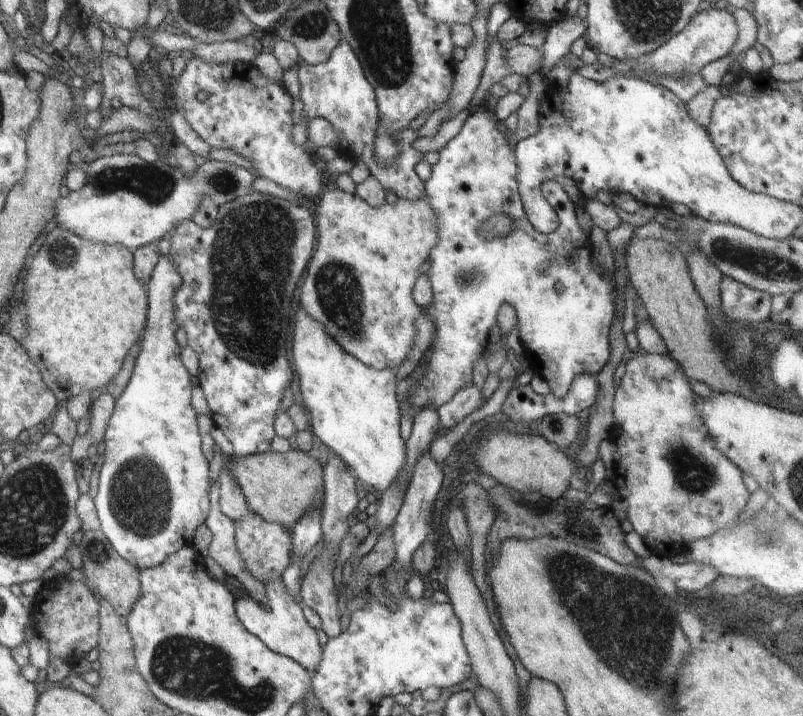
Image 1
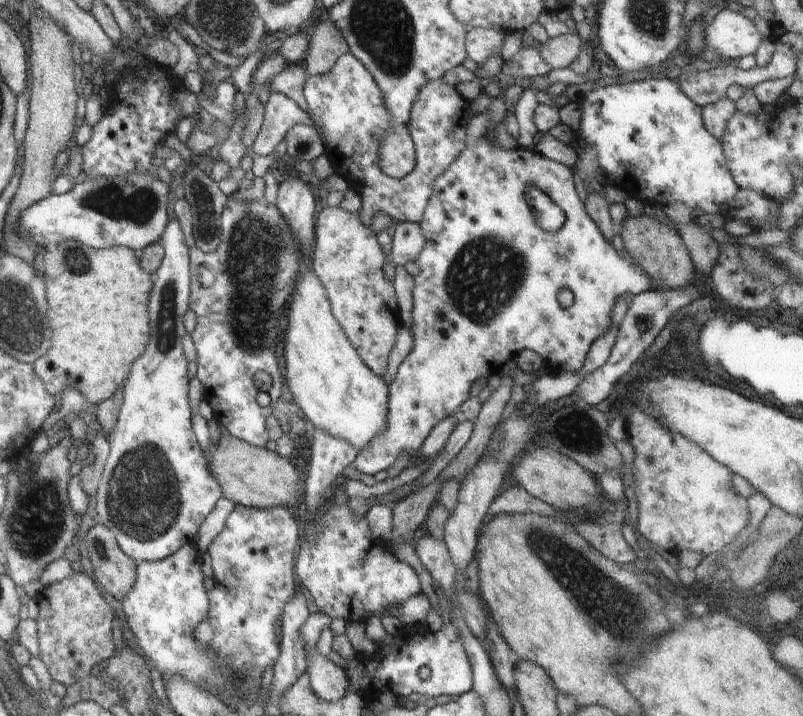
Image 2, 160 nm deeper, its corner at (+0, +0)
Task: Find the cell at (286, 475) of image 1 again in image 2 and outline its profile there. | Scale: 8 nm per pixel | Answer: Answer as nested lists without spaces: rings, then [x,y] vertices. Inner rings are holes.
[[[219,435],[215,441],[211,441],[210,454],[209,454],[209,458],[207,458],[207,461],[208,461],[208,467],[210,467],[210,469],[212,470],[212,473],[215,475],[216,482],[219,483],[219,485],[222,487],[223,497],[226,497],[230,502],[233,502],[235,505],[244,505],[247,507],[256,507],[259,509],[269,509],[269,508],[272,508],[273,506],[288,506],[288,504],[290,504],[290,508],[294,508],[294,504],[298,504],[298,498],[300,498],[300,489],[302,489],[302,484],[301,484],[301,488],[298,488],[298,472],[296,472],[296,469],[298,468],[294,468],[294,465],[298,465],[298,464],[295,460],[282,458],[279,454],[276,454],[276,451],[268,450],[266,449],[266,447],[256,448],[256,445],[253,445],[252,443],[246,442],[242,439],[233,437],[232,435],[227,435],[227,436]]]

